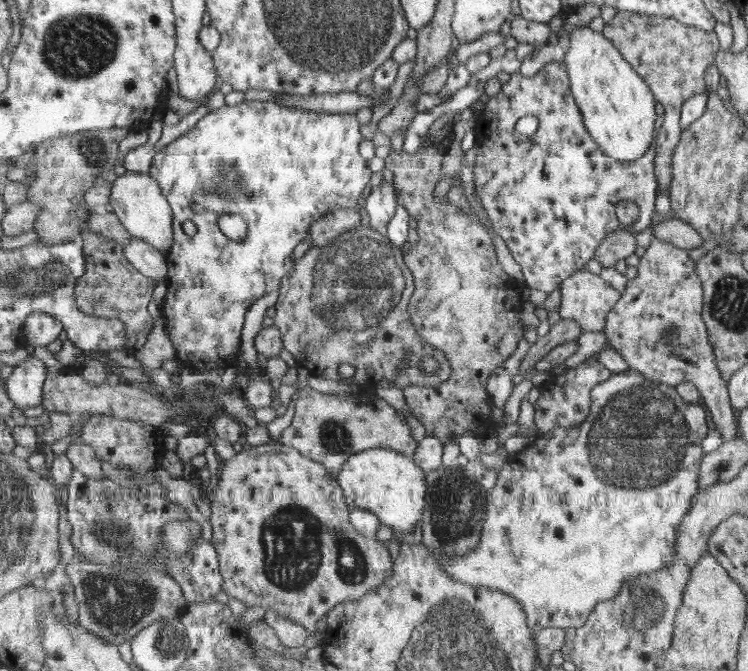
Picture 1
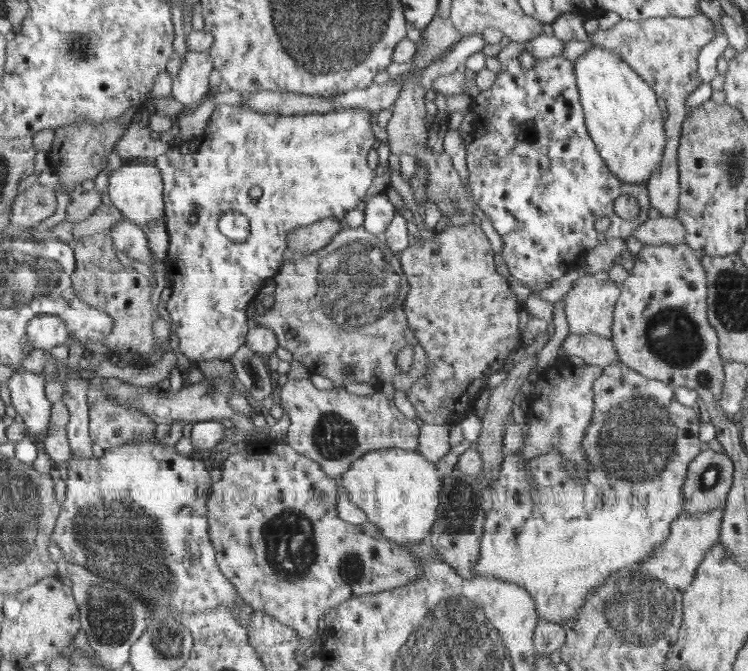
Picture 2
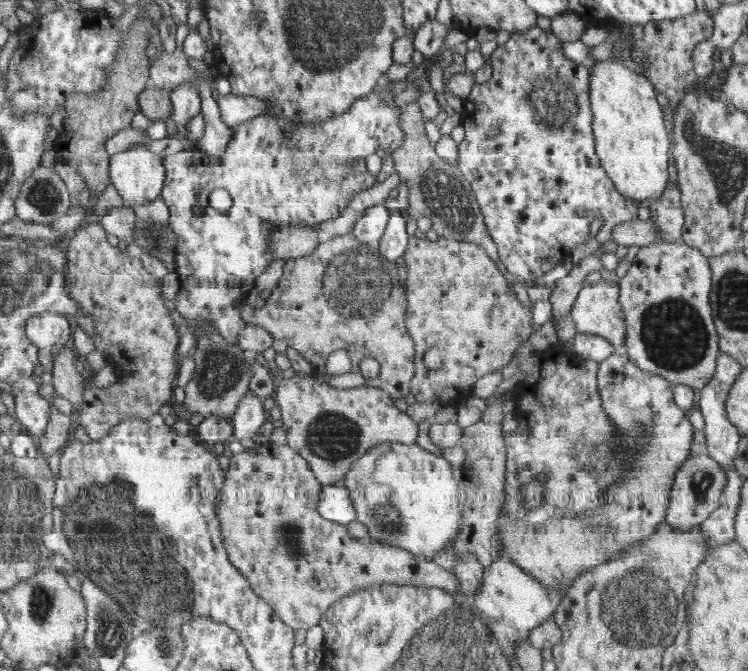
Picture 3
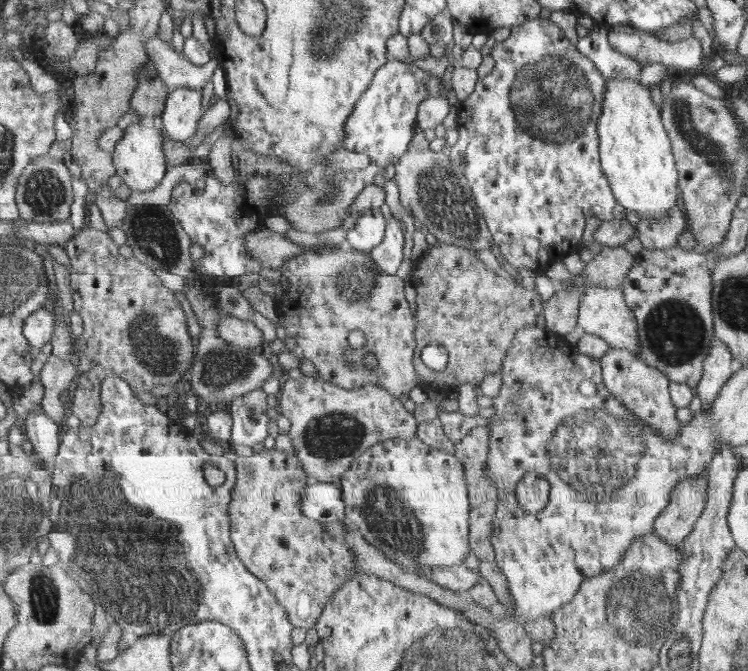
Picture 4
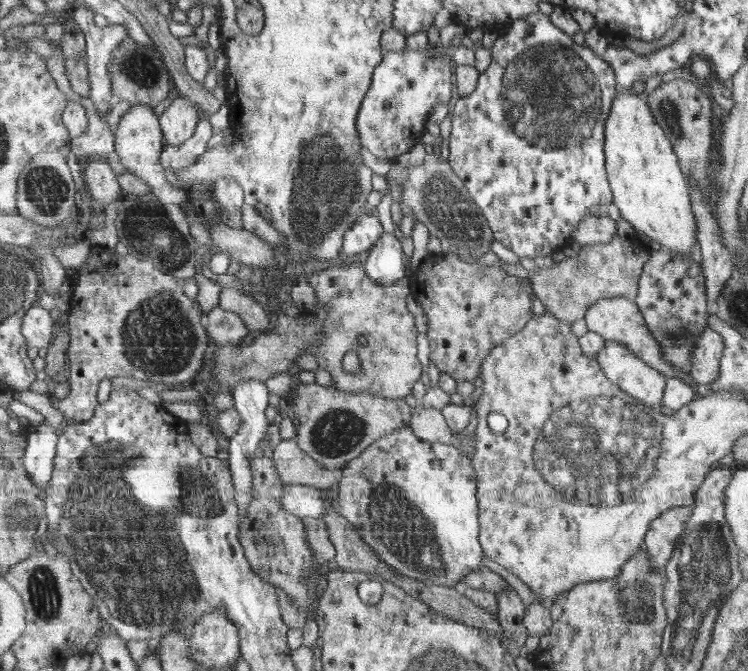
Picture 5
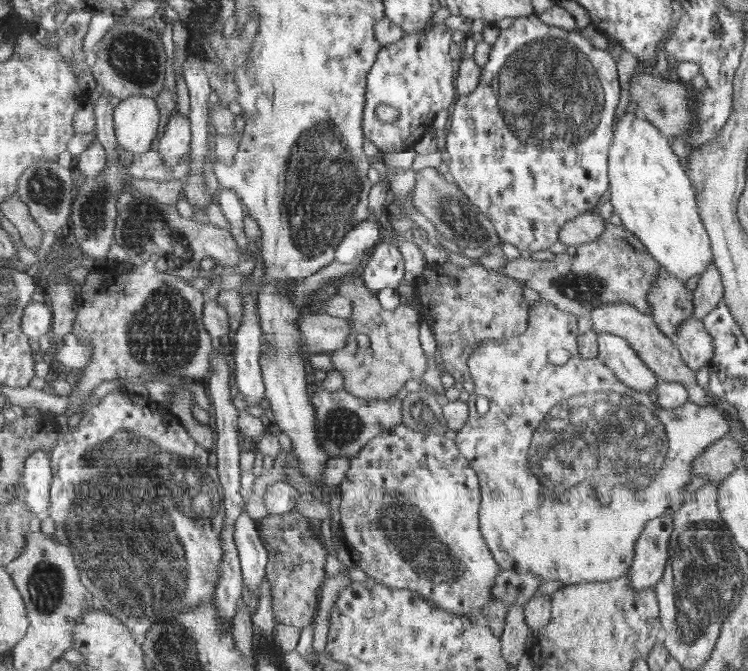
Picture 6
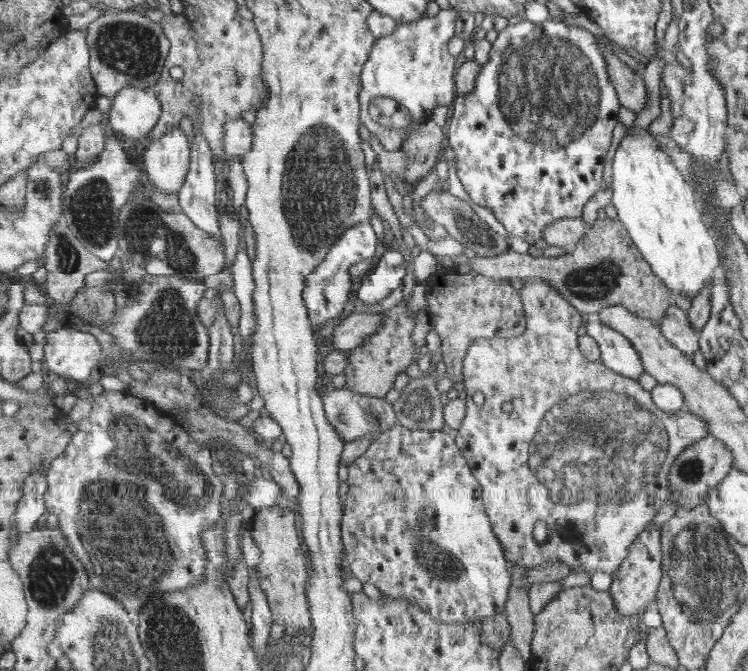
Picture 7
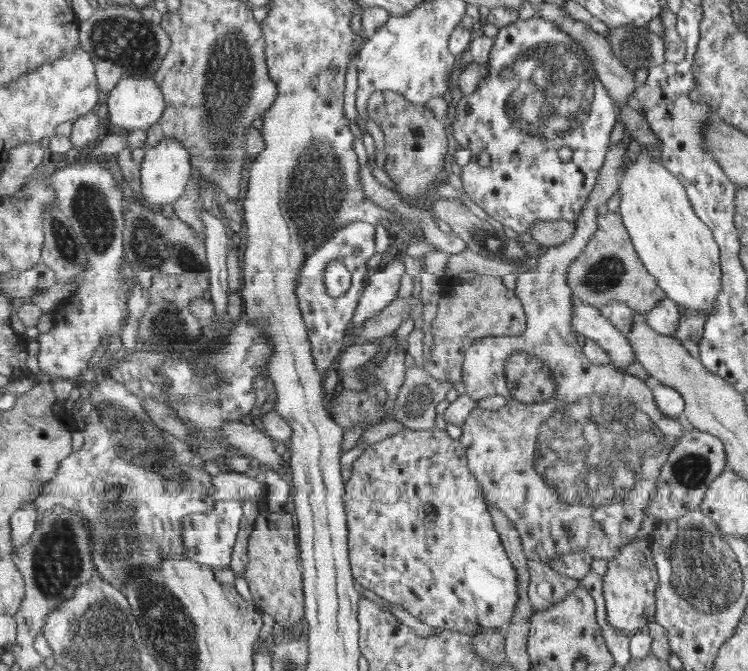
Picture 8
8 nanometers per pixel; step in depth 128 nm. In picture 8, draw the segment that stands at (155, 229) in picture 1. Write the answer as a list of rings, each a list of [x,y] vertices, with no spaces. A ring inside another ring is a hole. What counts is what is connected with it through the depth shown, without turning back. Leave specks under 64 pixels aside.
[[[123,78],[107,98],[108,117],[111,124],[127,131],[147,131],[159,123],[166,112],[166,96],[155,78]]]

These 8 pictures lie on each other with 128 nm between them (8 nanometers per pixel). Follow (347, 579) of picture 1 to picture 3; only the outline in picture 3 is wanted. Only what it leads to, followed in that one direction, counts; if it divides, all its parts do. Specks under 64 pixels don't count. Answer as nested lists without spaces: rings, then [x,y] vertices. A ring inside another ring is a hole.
[[[271,440],[267,444],[259,444],[253,449],[245,449],[242,453],[231,456],[228,471],[225,476],[225,486],[221,488],[221,502],[217,504],[217,517],[221,519],[223,539],[225,539],[225,547],[227,547],[229,552],[230,560],[232,560],[236,568],[252,582],[252,588],[256,590],[256,594],[268,602],[268,604],[273,605],[273,608],[280,614],[285,624],[291,626],[291,628],[296,631],[307,631],[317,627],[320,625],[324,614],[333,604],[339,602],[339,600],[345,599],[345,596],[349,594],[367,588],[380,587],[383,585],[397,585],[399,587],[438,587],[449,593],[457,593],[460,591],[460,587],[462,586],[460,584],[460,578],[458,578],[457,574],[453,571],[449,572],[447,568],[443,568],[443,566],[439,566],[439,564],[435,564],[435,562],[425,560],[424,557],[417,557],[415,554],[405,550],[405,548],[389,546],[389,544],[383,544],[383,542],[379,542],[376,539],[371,539],[367,542],[355,538],[355,536],[349,534],[348,525],[343,525],[321,516],[321,512],[317,510],[317,507],[319,507],[319,503],[321,503],[323,486],[321,481],[317,480],[311,466],[309,466],[308,460],[305,460],[304,456],[301,456],[296,449],[291,448],[288,444],[281,446],[274,444]]]

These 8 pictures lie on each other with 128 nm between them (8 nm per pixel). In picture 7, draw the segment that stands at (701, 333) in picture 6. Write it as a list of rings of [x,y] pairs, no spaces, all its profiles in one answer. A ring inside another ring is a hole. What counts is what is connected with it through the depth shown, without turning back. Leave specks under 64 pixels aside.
[[[671,304],[659,324],[661,334],[691,360],[695,350],[699,349],[700,337],[699,331],[693,330],[689,324],[687,312]]]

